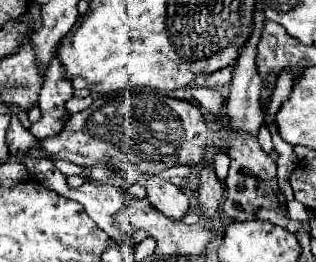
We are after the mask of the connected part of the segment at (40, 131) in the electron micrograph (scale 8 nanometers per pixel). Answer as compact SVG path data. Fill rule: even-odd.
M55 57L45 71L45 81L43 81L39 101L37 101L41 109L41 119L33 123L29 129L37 139L57 135L63 129L61 111L65 111L65 103L73 97L73 87L63 75L65 75L63 65Z

